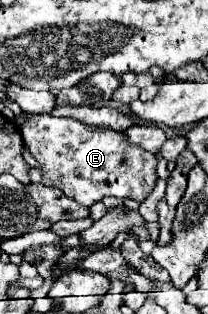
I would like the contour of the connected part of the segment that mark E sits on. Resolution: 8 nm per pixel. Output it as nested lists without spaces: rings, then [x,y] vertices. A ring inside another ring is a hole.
[[[34,115],[20,129],[32,157],[40,163],[42,185],[60,189],[78,205],[92,207],[104,197],[134,199],[142,203],[156,185],[156,157],[138,145],[130,145],[122,131],[98,131],[76,119]]]

